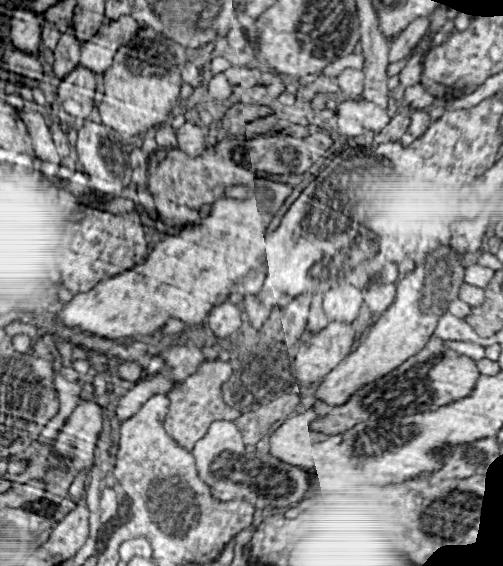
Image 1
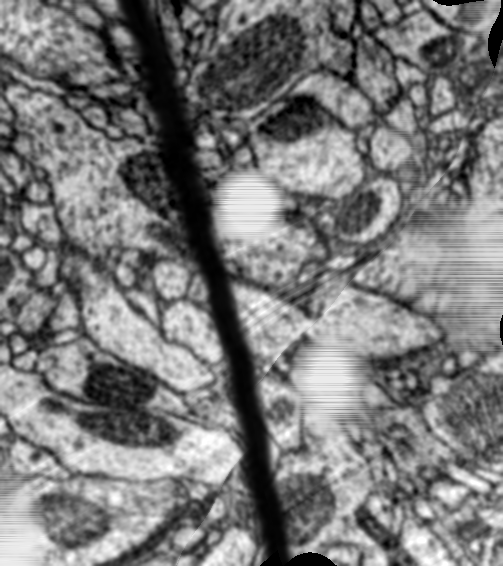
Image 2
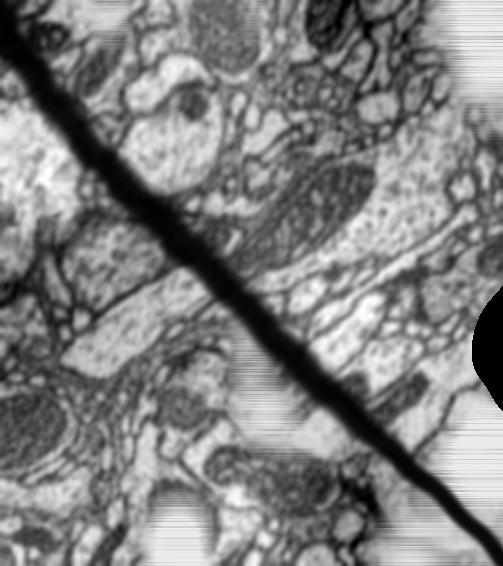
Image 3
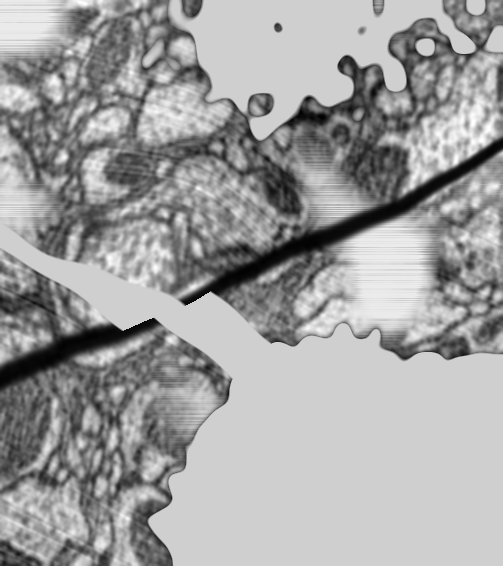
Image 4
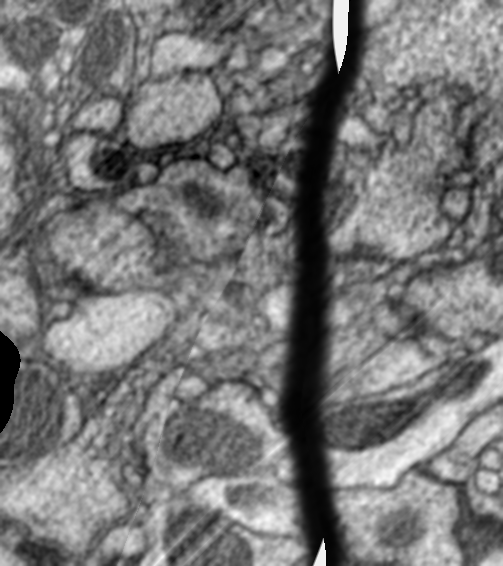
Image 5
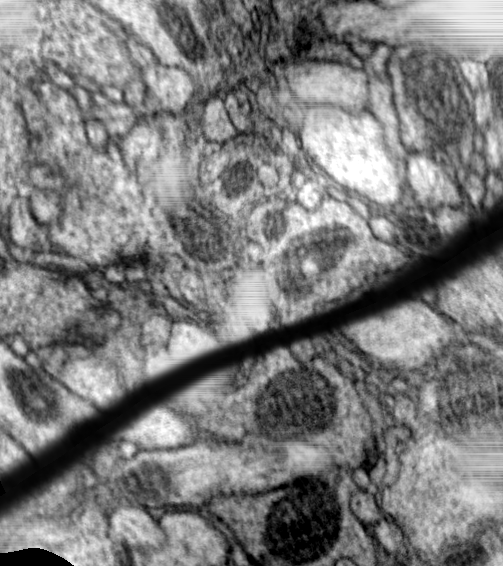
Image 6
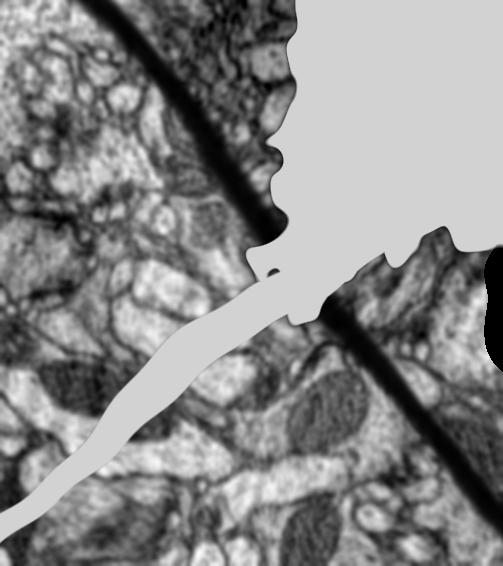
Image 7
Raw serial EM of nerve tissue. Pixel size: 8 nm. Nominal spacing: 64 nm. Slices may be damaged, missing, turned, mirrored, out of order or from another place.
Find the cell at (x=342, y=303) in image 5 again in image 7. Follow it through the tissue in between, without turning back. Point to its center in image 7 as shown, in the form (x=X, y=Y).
(x=120, y=280)

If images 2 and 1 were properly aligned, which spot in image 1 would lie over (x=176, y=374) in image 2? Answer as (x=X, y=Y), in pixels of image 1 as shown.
(x=342, y=392)

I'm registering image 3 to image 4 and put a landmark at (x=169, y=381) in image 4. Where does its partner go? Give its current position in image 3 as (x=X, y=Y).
(x=169, y=370)

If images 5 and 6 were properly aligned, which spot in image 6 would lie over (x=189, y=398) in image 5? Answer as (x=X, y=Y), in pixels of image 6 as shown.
(x=304, y=357)

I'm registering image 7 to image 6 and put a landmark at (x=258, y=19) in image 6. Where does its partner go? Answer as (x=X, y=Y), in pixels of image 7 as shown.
(x=223, y=8)

